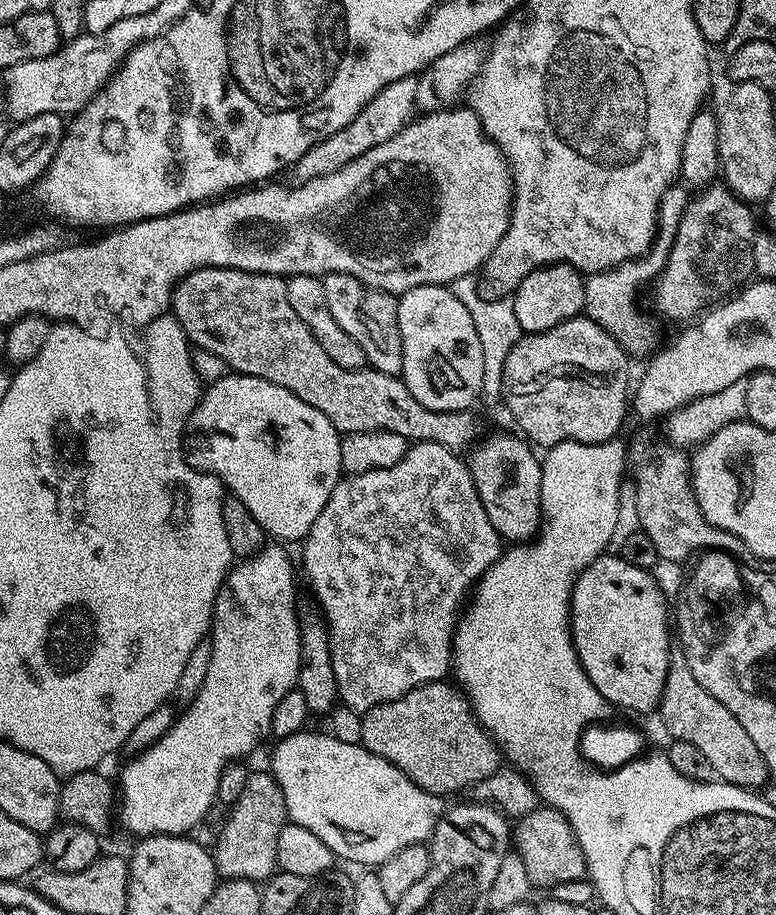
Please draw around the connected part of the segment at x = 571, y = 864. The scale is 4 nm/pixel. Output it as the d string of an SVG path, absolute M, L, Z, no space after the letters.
M537 806L530 814L519 817L514 824L514 851L520 856L522 866L526 866L526 874L530 874L530 882L537 889L548 888L548 890L552 890L562 882L585 879L584 855L578 846L570 822L557 808Z

